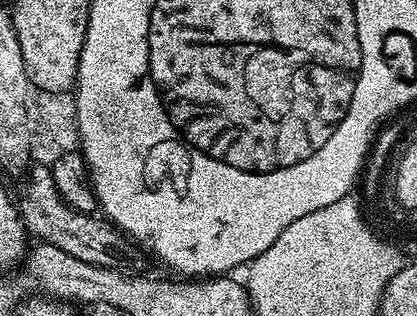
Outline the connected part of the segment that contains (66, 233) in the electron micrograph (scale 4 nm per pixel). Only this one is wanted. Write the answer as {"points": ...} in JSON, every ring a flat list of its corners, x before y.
{"points":[[36,163,34,167,31,181,23,192,23,204,21,200,21,215,28,233,32,237,39,236,35,238,46,244,55,244,80,260,82,265,88,264,90,260,115,260,115,252,123,248,123,244,119,244,119,229,106,218,75,211,61,199,51,177,50,167,41,163]]}

